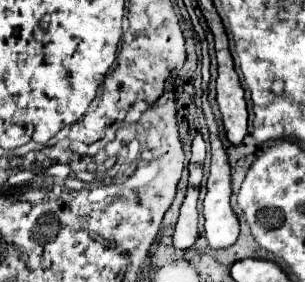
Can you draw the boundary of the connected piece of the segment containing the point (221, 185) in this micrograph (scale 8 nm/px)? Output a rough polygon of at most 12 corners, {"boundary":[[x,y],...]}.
{"boundary":[[204,81],[204,115],[210,129],[210,175],[204,197],[210,247],[230,247],[238,239],[232,211],[228,155]]}

